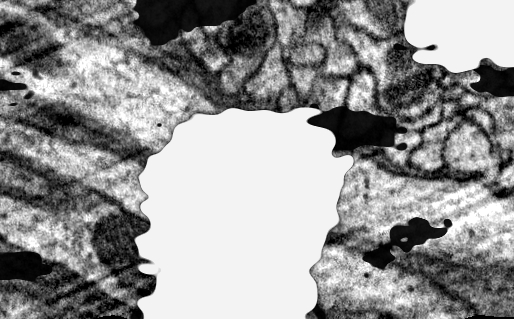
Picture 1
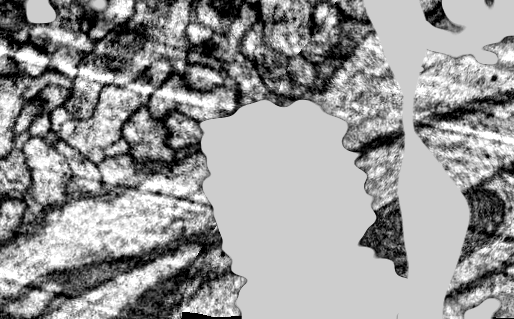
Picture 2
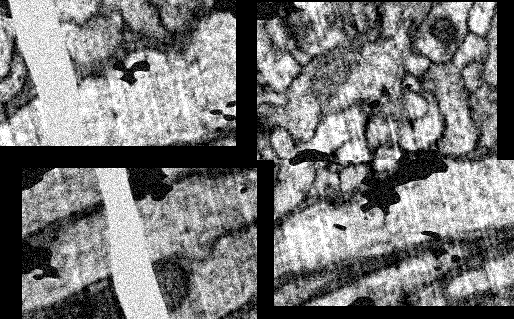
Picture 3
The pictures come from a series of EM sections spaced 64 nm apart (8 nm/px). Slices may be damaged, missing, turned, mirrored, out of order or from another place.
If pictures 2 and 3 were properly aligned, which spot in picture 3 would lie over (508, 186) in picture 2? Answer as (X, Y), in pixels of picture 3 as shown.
(195, 260)

